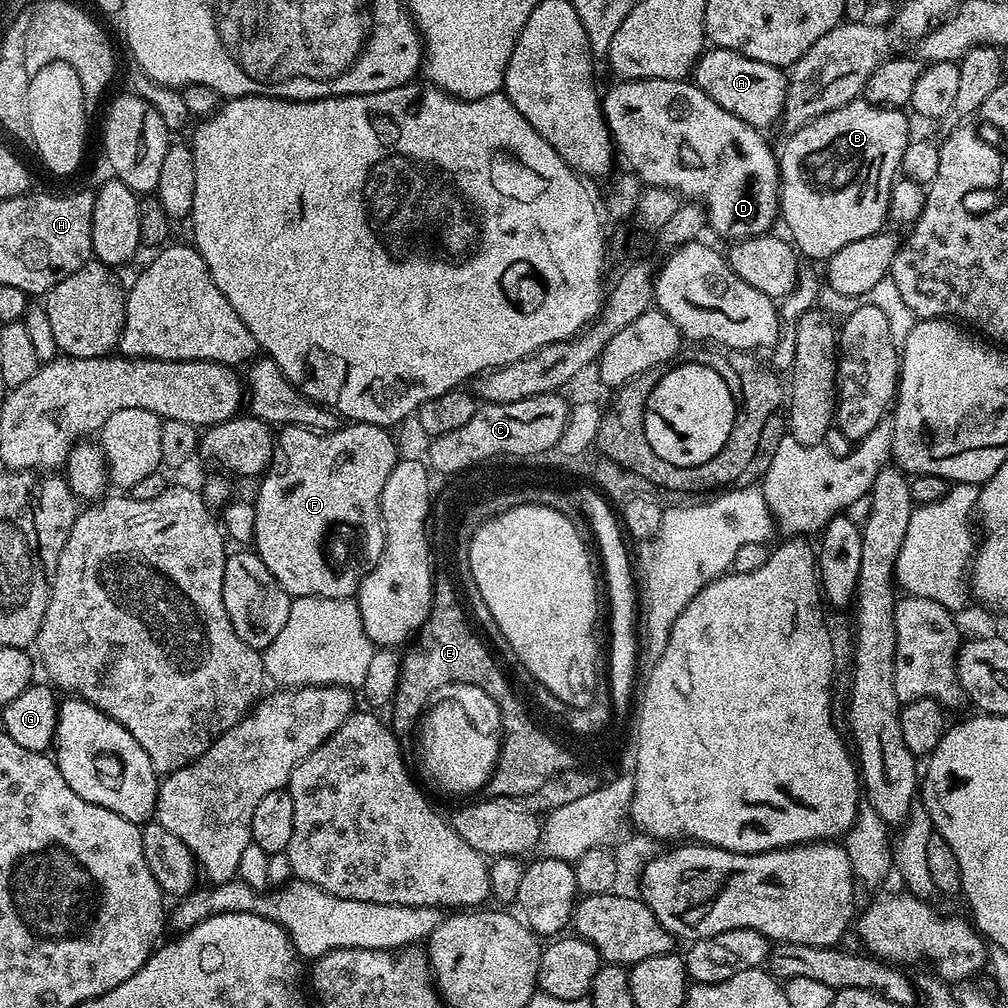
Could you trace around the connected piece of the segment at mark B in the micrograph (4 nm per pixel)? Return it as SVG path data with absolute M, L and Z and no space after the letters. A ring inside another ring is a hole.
M861 98L814 118L787 137L784 149L778 152L780 216L801 257L827 261L842 246L850 246L858 238L870 238L889 223L891 188L901 171L903 154L910 141L910 120L904 114L901 109L882 108Z

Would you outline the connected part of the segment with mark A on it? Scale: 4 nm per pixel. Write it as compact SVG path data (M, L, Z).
M709 47L701 52L694 69L694 83L701 88L722 110L733 112L742 122L761 130L768 130L772 123L784 115L786 90L789 77L785 69L775 68L766 62L738 55L734 50Z

